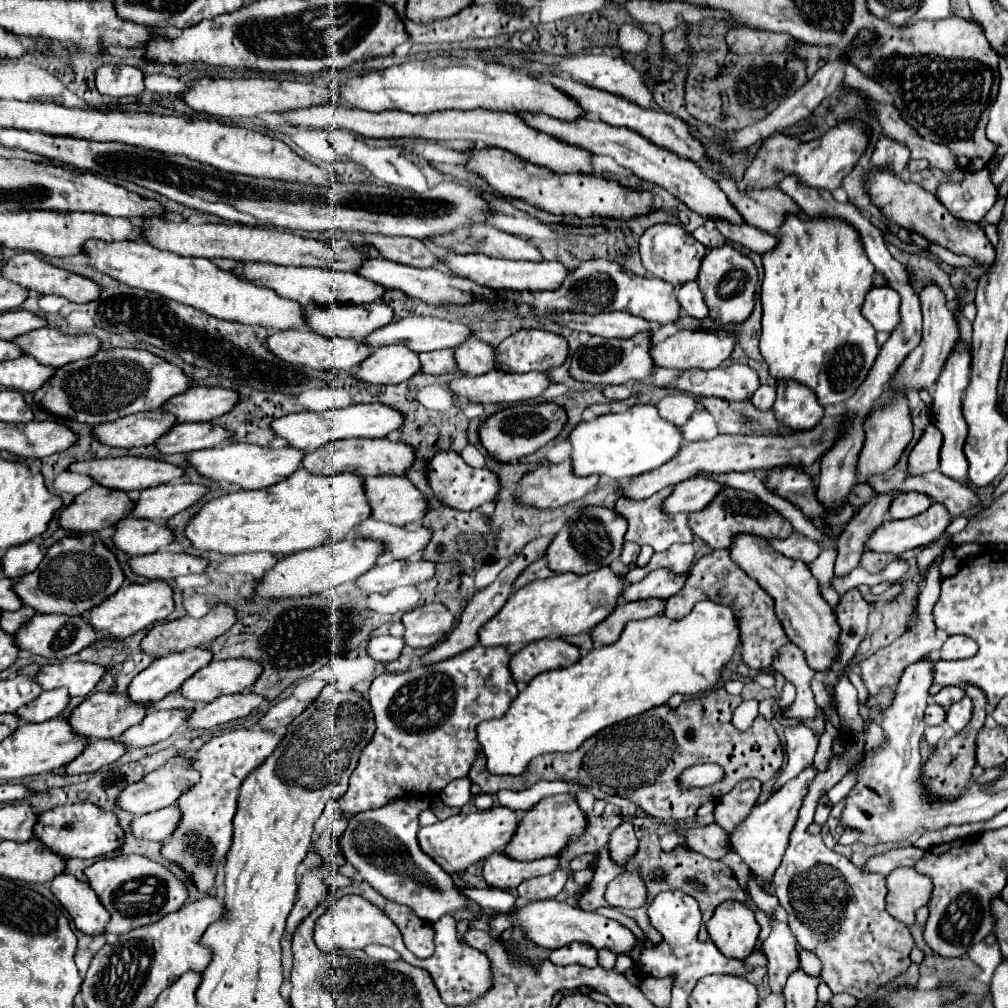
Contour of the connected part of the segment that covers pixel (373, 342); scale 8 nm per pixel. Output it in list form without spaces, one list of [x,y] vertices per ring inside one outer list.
[[[412,316],[404,320],[396,320],[376,332],[366,336],[362,344],[370,348],[380,348],[384,344],[404,344],[412,348],[412,352],[432,352],[440,348],[456,348],[470,336],[468,326],[452,320],[440,318],[424,318]]]

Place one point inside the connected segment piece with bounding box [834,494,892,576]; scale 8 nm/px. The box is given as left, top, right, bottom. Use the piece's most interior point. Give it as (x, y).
(850, 545)

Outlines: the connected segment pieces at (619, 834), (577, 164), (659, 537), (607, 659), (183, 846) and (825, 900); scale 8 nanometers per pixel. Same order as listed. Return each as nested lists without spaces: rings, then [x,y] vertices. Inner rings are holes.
[[[622,820],[622,824],[612,832],[610,838],[610,854],[612,860],[622,864],[624,860],[628,860],[638,848],[638,840],[634,836],[634,828],[630,820]]]
[[[312,106],[302,110],[290,110],[284,114],[290,124],[306,126],[306,128],[348,128],[364,138],[424,138],[424,140],[472,140],[478,146],[502,148],[508,150],[528,162],[542,164],[554,172],[592,172],[590,152],[580,150],[570,144],[562,144],[560,140],[536,132],[522,118],[510,112],[488,112],[486,108],[474,110],[444,110],[444,112],[428,112],[428,114],[410,114],[404,110],[384,110],[384,112],[368,112],[344,106]]]
[[[672,486],[656,492],[654,496],[646,498],[646,500],[618,498],[618,502],[616,502],[616,512],[618,512],[620,516],[624,516],[626,522],[628,522],[628,532],[626,532],[626,536],[624,536],[626,540],[636,542],[636,544],[640,544],[640,546],[648,544],[648,546],[654,548],[654,552],[668,550],[672,544],[688,544],[688,542],[694,542],[694,534],[692,534],[692,530],[690,530],[688,524],[686,524],[688,514],[674,514],[674,516],[670,516],[670,514],[664,514],[664,512],[660,510],[664,498],[666,498],[670,492],[672,492]]]
[[[700,602],[682,620],[670,620],[666,616],[654,616],[648,620],[628,622],[620,640],[608,646],[600,646],[582,656],[576,664],[560,670],[548,670],[538,674],[528,686],[512,700],[508,714],[496,720],[480,722],[478,742],[484,746],[486,770],[490,774],[522,774],[530,760],[550,752],[574,752],[584,740],[616,722],[638,716],[658,704],[666,704],[676,692],[684,696],[696,696],[700,692],[714,690],[724,664],[732,658],[738,646],[740,634],[732,610],[716,602]]]
[[[240,728],[214,736],[192,754],[190,762],[192,768],[200,772],[200,780],[176,800],[182,814],[180,824],[176,826],[176,832],[172,832],[170,842],[160,848],[160,854],[190,874],[200,894],[212,892],[218,866],[226,860],[228,848],[232,846],[232,818],[242,780],[274,752],[278,742],[280,738],[274,732]]]
[[[864,732],[852,734],[846,752],[834,756],[824,774],[816,774],[808,784],[808,794],[802,800],[796,828],[792,830],[790,844],[774,874],[776,896],[786,908],[788,926],[792,928],[798,944],[814,952],[822,960],[820,978],[834,994],[846,992],[856,998],[866,998],[878,986],[892,982],[906,972],[914,938],[906,924],[900,924],[886,912],[886,878],[880,874],[860,872],[846,856],[830,850],[820,834],[808,832],[808,822],[814,820],[814,810],[822,794],[826,794],[840,778],[858,762],[864,746]]]

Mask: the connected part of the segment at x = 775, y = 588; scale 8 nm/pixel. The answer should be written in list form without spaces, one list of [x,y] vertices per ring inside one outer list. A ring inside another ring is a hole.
[[[740,534],[734,538],[730,556],[740,568],[744,568],[744,572],[750,578],[754,578],[774,598],[776,616],[782,622],[786,636],[796,646],[804,648],[810,668],[816,672],[830,668],[838,656],[836,638],[840,634],[840,626],[836,622],[834,610],[822,598],[822,594],[818,590],[818,580],[812,576],[810,568],[800,560],[792,560],[792,558],[786,558],[784,554],[776,552],[762,538],[748,536],[748,534],[746,536]]]

